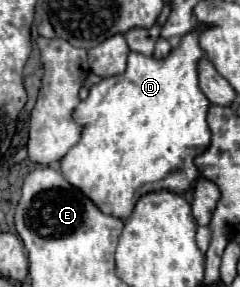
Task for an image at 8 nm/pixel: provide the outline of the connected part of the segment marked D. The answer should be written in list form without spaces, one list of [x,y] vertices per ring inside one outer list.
[[[195,28],[193,32],[185,34],[177,48],[173,48],[163,60],[131,52],[127,70],[121,76],[103,78],[99,84],[95,84],[89,90],[89,96],[79,102],[77,112],[73,112],[83,130],[81,140],[61,158],[61,174],[69,184],[81,190],[83,196],[93,200],[101,212],[125,220],[143,194],[153,190],[183,194],[201,176],[193,164],[193,158],[203,154],[211,142],[211,130],[207,124],[209,100],[201,92],[197,80],[197,62],[203,58],[203,50],[199,46],[201,30],[203,28]]]

